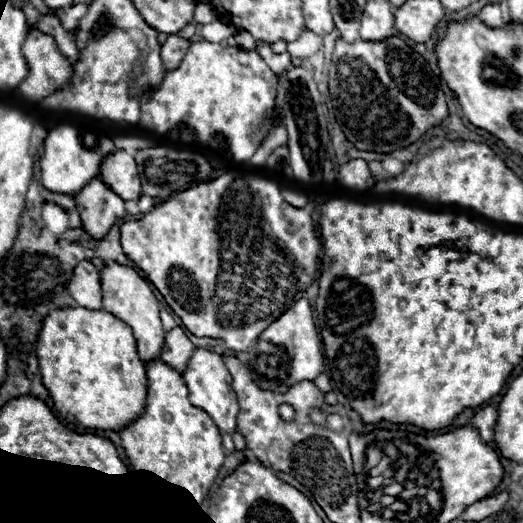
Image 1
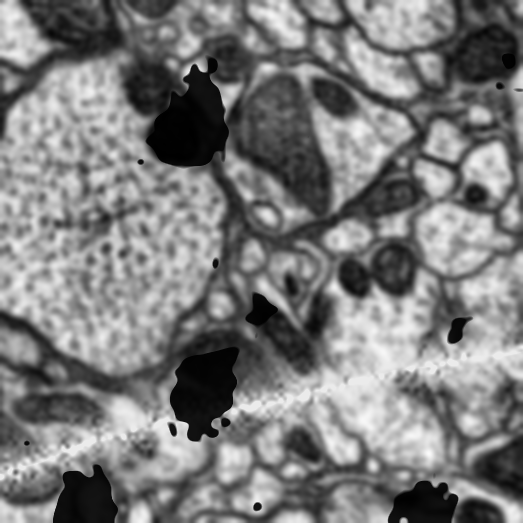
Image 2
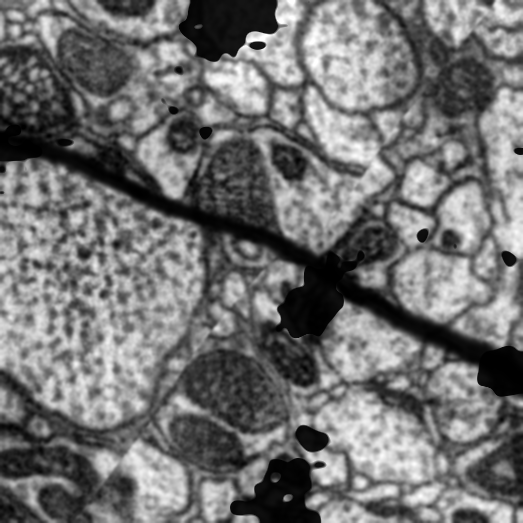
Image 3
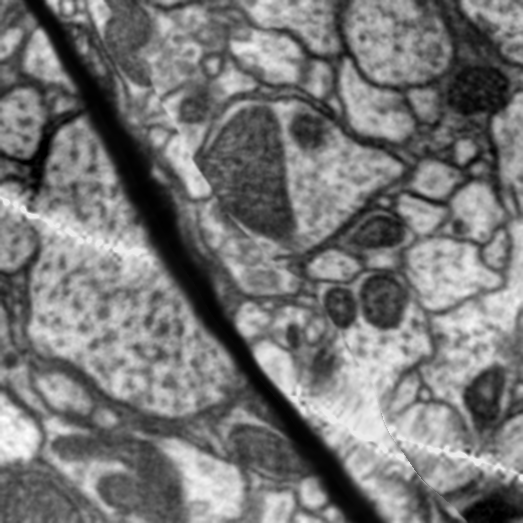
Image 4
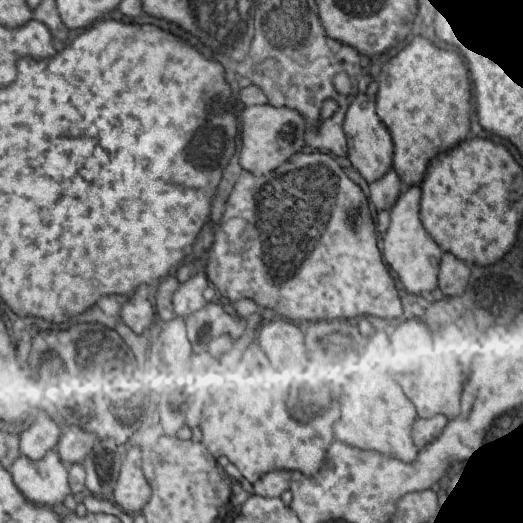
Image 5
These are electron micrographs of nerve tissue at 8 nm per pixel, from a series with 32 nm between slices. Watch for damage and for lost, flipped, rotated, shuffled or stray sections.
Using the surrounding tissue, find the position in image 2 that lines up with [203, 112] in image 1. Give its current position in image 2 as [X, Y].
[382, 306]

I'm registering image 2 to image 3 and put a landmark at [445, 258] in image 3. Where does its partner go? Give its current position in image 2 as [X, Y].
[470, 212]

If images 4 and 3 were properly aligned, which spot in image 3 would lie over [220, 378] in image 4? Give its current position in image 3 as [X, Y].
[145, 386]

